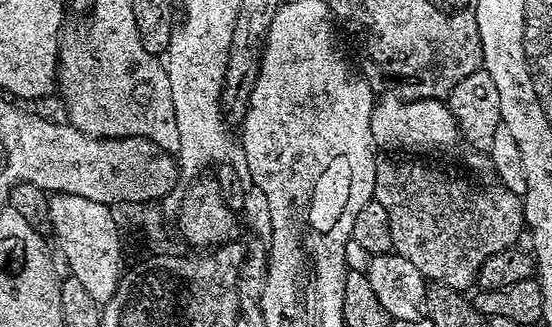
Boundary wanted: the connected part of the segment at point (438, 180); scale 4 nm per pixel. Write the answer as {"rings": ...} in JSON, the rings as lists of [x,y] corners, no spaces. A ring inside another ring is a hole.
{"rings":[[[392,158],[389,164],[384,162],[377,163],[376,177],[374,178],[374,198],[382,206],[386,206],[386,214],[390,214],[390,234],[392,235],[392,247],[395,255],[406,258],[410,262],[414,262],[414,266],[418,266],[418,270],[422,273],[425,281],[444,284],[448,288],[457,290],[468,290],[471,284],[477,283],[480,267],[482,262],[486,262],[486,258],[490,258],[494,254],[498,254],[502,250],[513,247],[517,243],[516,240],[520,236],[520,231],[525,231],[524,223],[524,202],[521,197],[515,196],[511,190],[505,188],[499,182],[491,182],[483,188],[480,184],[471,184],[468,180],[459,180],[456,176],[447,176],[444,172],[439,172],[436,168],[427,168],[424,164],[415,164],[412,158]]]}

